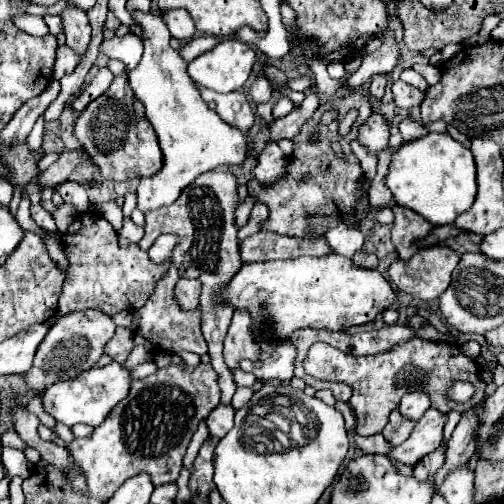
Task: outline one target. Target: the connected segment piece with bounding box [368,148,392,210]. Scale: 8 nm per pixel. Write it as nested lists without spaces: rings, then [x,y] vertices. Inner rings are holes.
[[[390,148],[384,149],[380,156],[383,156],[386,159],[378,160],[378,172],[376,172],[376,176],[374,176],[374,180],[371,181],[370,190],[368,190],[368,198],[370,198],[370,206],[374,208],[374,210],[382,210],[382,208],[386,208],[386,206],[392,206],[392,194],[390,194],[390,190],[386,188],[386,184],[384,184],[384,176],[386,176],[386,172],[388,172],[388,164],[390,164],[390,156],[391,152]]]

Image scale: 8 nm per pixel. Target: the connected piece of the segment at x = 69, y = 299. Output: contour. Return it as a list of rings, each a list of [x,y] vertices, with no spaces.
[[[86,212],[76,216],[64,234],[64,252],[70,268],[60,294],[58,312],[68,314],[72,310],[96,308],[114,316],[122,310],[140,310],[148,296],[154,292],[154,282],[166,272],[166,266],[154,266],[138,244],[120,246],[118,233],[102,216]]]

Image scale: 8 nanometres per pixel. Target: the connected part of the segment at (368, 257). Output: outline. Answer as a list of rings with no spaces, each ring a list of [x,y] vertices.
[[[358,252],[358,254],[352,258],[352,264],[356,264],[356,266],[362,266],[362,268],[376,268],[376,266],[378,266],[378,258],[376,258],[374,254]]]

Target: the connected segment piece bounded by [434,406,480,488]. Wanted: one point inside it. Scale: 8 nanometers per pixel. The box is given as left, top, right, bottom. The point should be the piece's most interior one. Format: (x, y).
(461, 445)

